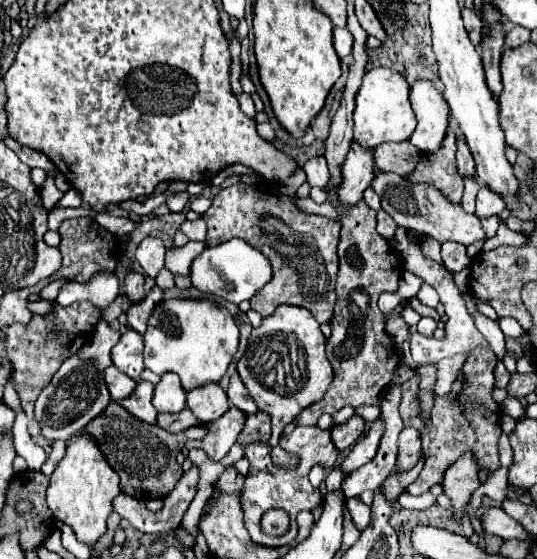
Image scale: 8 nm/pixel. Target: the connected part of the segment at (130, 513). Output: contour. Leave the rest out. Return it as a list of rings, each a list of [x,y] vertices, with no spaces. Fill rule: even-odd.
[[[191,465],[189,471],[183,473],[177,487],[163,499],[163,509],[153,513],[145,507],[143,501],[131,499],[129,495],[119,495],[113,503],[113,509],[127,519],[133,527],[143,533],[169,533],[179,527],[189,503],[197,493],[199,483],[199,467]]]

